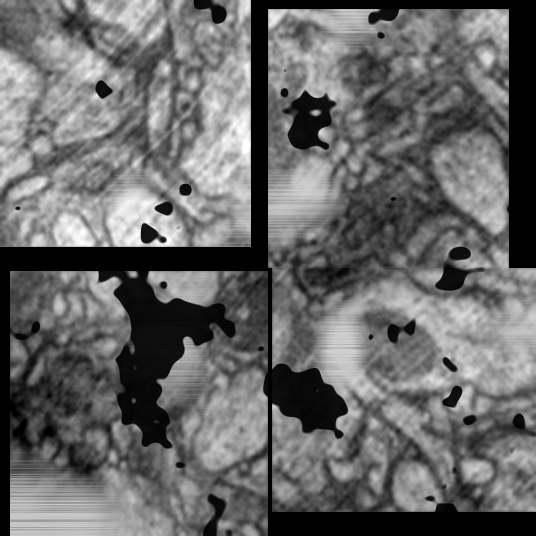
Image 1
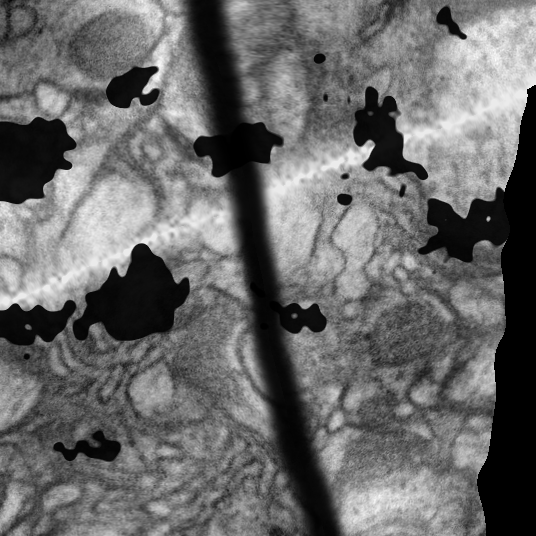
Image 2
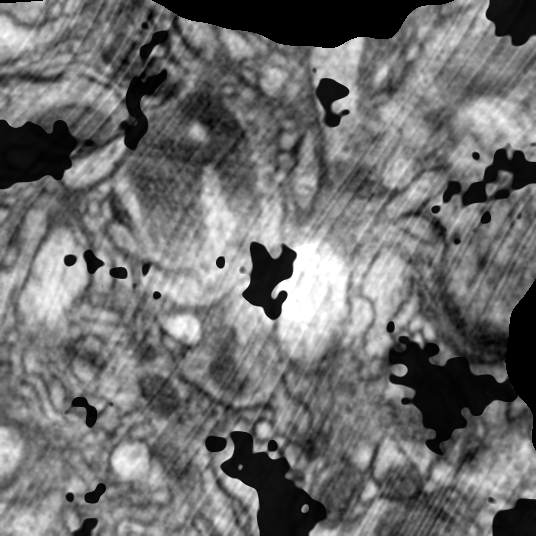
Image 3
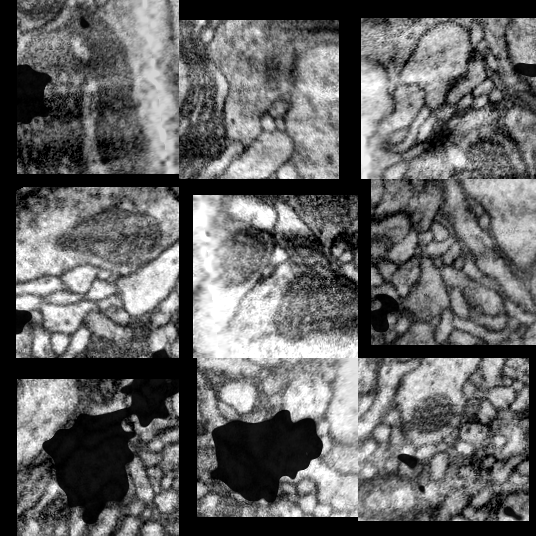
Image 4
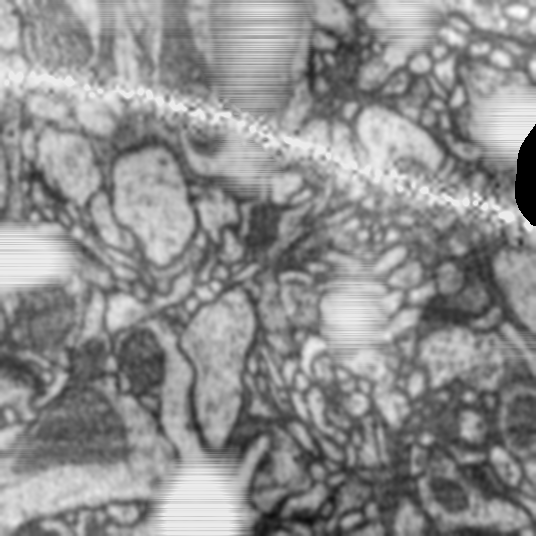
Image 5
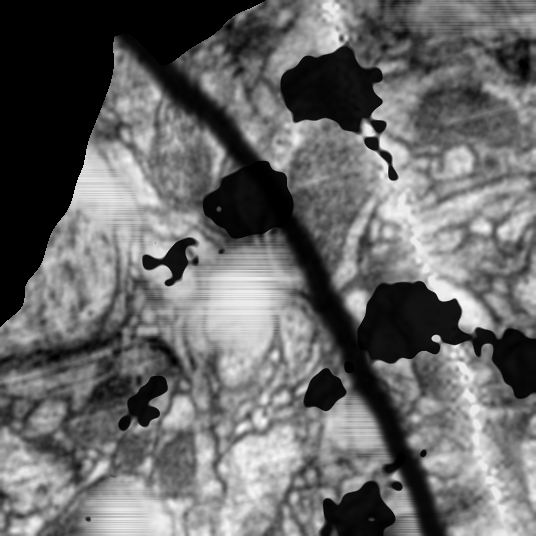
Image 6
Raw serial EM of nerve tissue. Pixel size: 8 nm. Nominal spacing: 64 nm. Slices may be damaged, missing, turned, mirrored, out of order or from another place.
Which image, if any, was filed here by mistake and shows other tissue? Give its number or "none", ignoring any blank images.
none

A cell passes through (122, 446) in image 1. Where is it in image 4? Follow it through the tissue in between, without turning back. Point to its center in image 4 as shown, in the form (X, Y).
(257, 213)

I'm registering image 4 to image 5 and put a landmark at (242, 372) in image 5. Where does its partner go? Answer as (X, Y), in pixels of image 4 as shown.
(488, 217)

